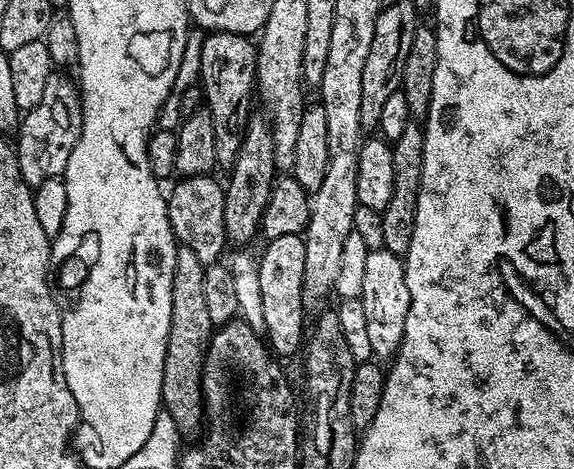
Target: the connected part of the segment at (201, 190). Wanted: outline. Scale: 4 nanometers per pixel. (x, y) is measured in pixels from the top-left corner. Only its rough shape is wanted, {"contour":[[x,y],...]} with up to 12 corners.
{"contour":[[215,175],[177,179],[167,193],[179,247],[204,265],[229,243],[224,184]]}

